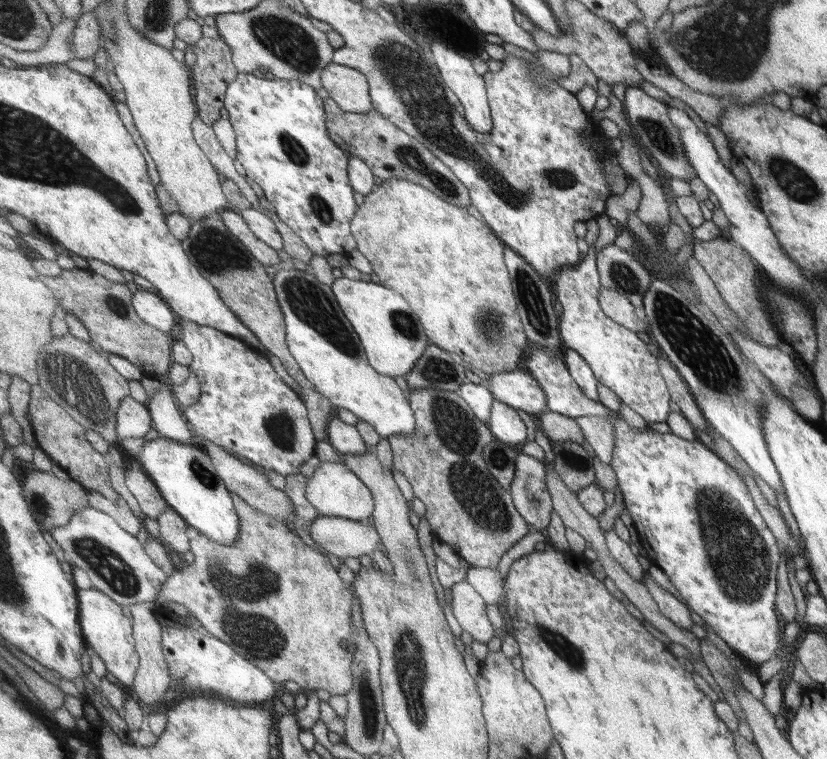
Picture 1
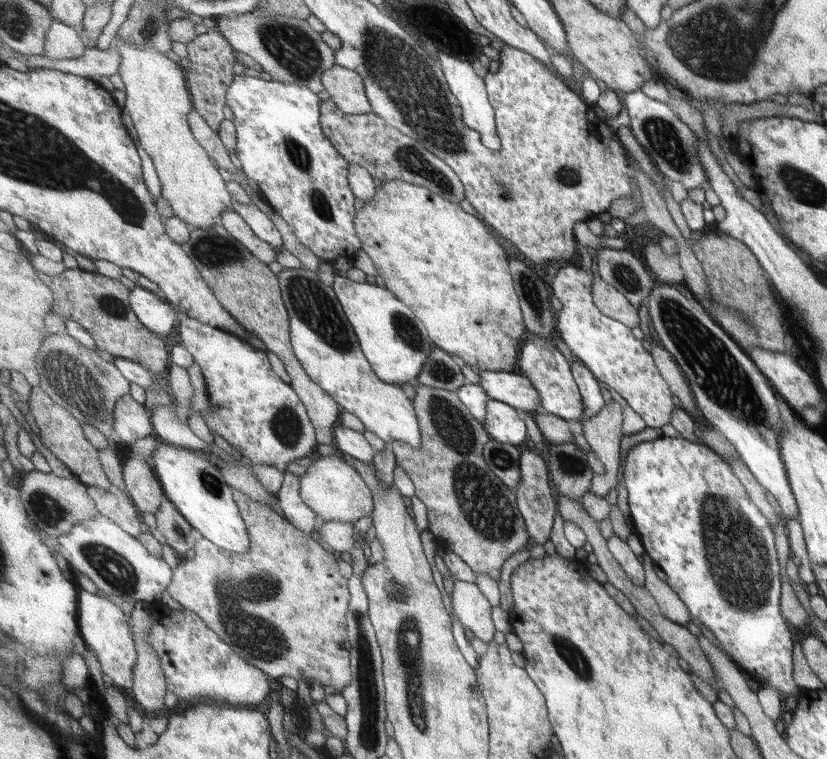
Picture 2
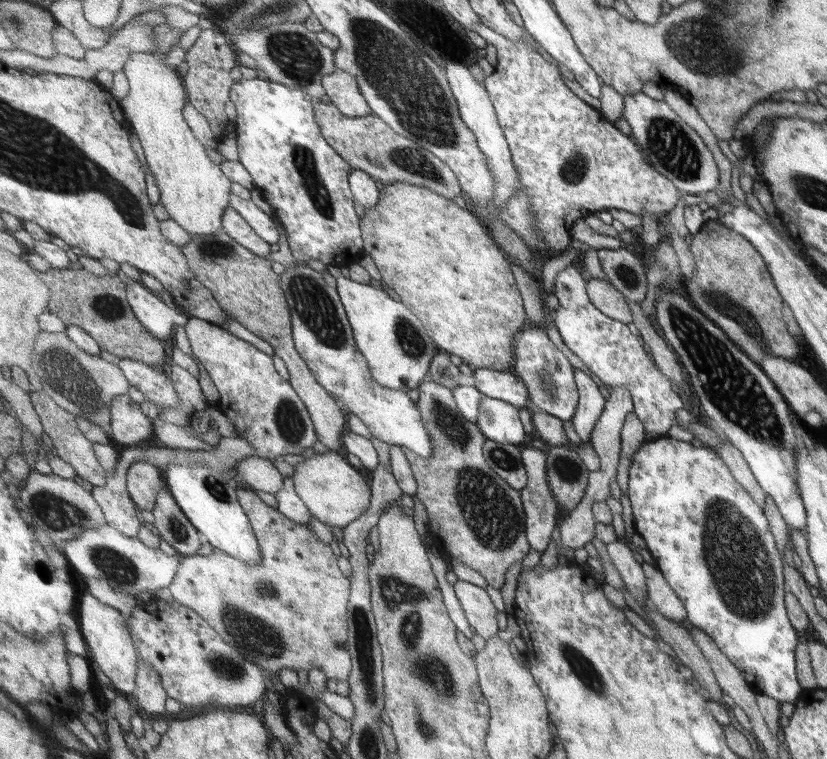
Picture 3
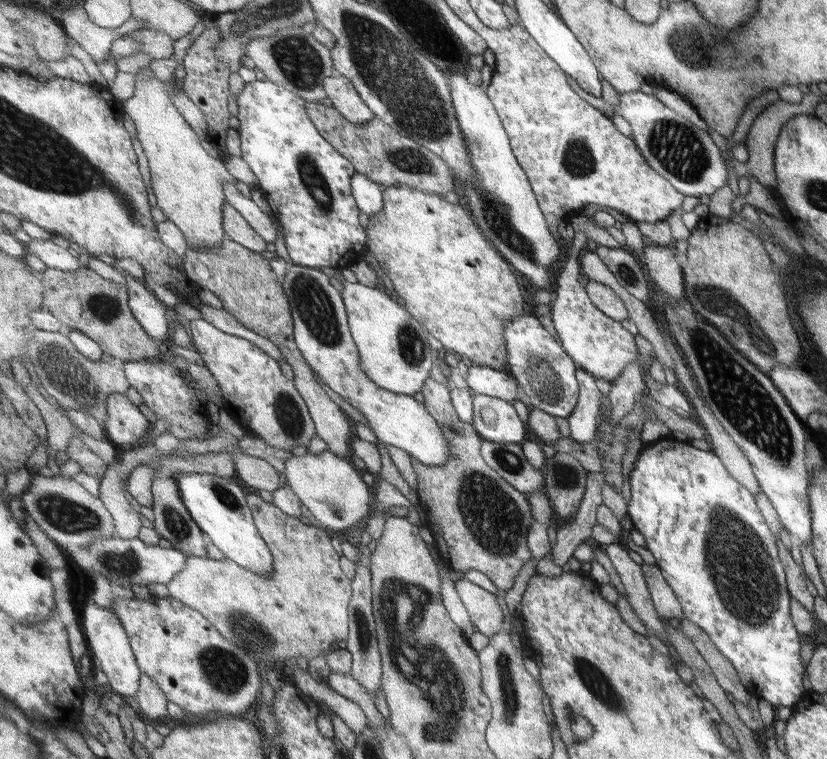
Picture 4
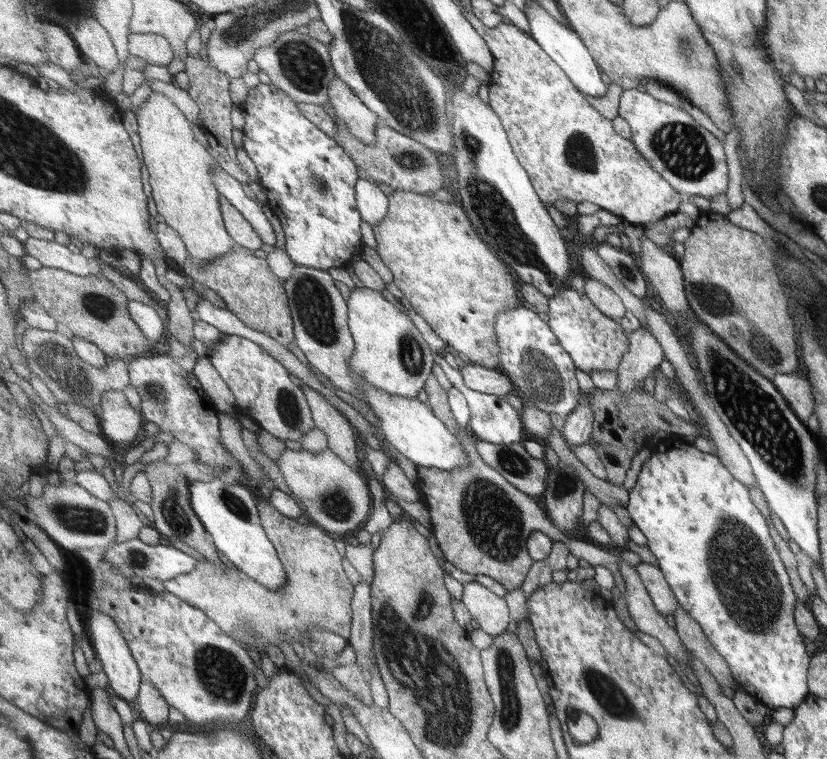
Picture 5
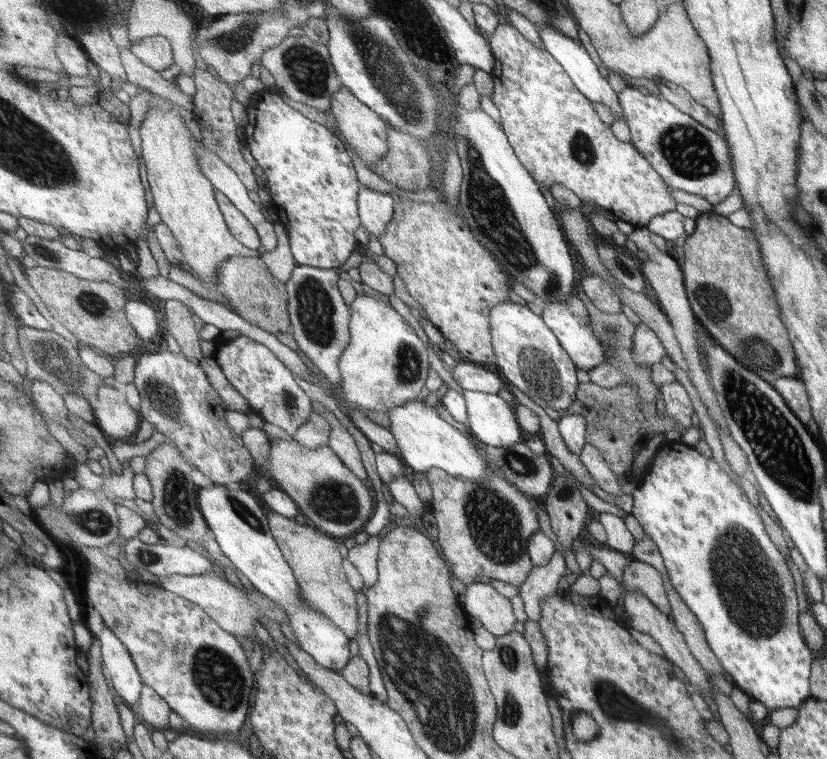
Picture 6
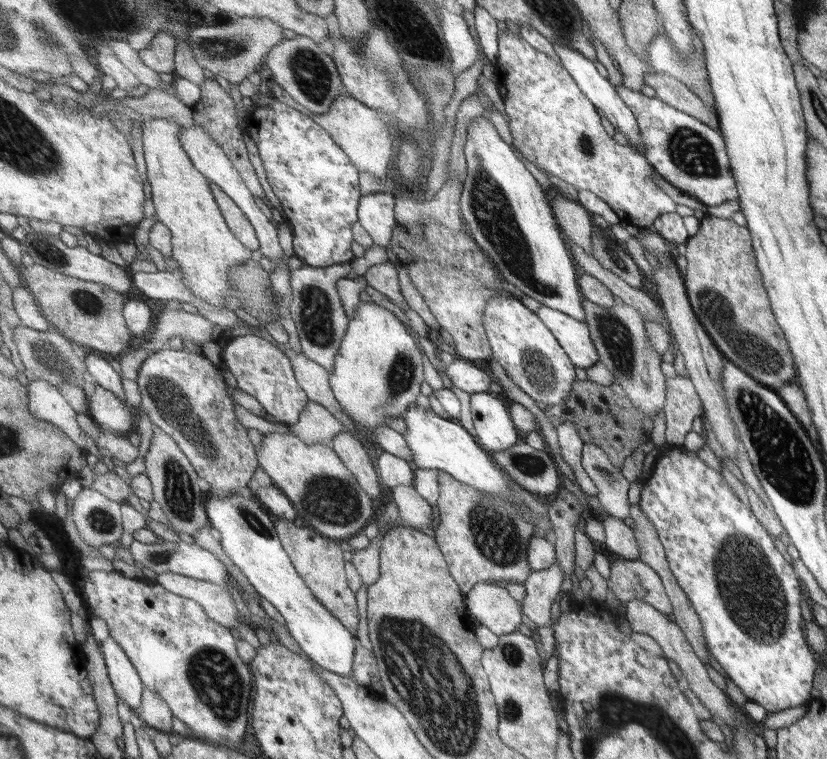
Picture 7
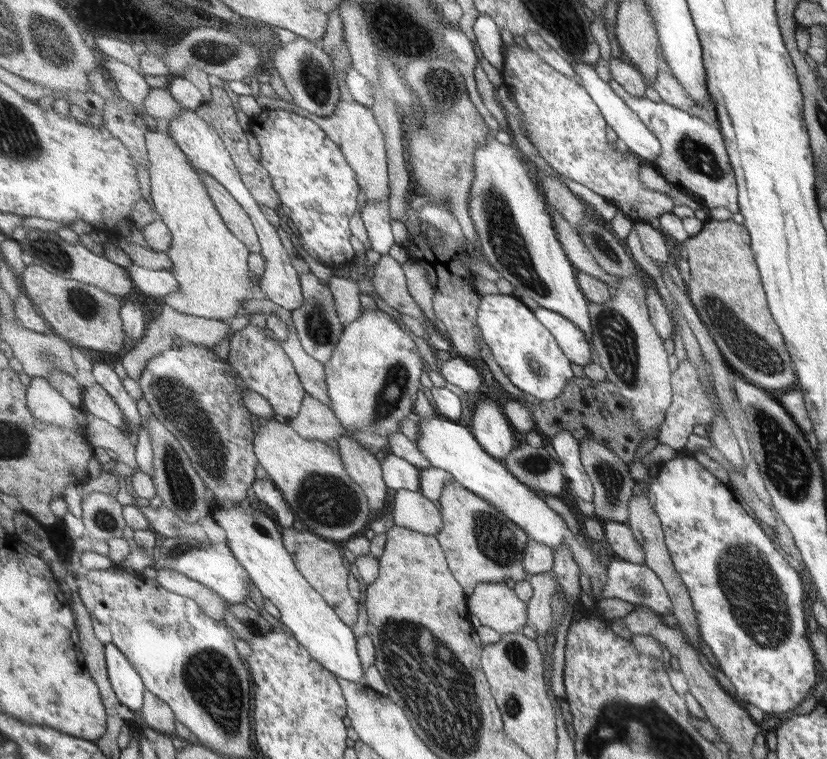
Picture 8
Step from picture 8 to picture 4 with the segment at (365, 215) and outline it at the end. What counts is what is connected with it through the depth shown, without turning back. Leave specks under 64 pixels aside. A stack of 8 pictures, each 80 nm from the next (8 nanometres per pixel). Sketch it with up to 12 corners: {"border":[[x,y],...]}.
{"border":[[353,175],[360,210],[372,217],[384,207],[383,186],[367,175]]}

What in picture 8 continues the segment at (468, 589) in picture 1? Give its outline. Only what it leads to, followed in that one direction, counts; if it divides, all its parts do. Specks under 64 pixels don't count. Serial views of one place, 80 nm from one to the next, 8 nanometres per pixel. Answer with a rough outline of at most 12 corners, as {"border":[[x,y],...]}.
{"border":[[482,583],[468,598],[470,615],[503,634],[528,624],[515,588]]}

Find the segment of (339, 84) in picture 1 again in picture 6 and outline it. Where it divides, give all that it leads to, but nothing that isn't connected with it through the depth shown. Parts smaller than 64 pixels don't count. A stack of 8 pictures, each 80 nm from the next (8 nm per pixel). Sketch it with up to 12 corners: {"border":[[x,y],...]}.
{"border":[[343,88],[337,130],[365,165],[385,158],[388,123]]}

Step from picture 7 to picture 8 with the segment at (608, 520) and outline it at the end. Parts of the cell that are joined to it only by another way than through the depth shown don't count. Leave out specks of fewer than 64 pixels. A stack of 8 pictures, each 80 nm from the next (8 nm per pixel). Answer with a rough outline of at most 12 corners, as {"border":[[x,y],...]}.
{"border":[[604,522],[612,557],[646,564],[630,525]]}

